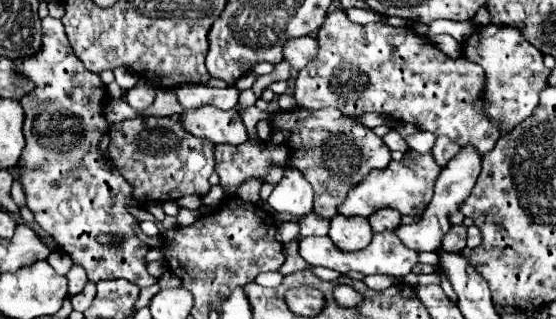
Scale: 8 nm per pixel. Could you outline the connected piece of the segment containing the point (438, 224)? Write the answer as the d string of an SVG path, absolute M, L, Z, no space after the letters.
M462 147L460 155L456 155L456 159L452 159L452 163L448 163L438 181L436 181L436 187L434 187L434 197L432 201L428 203L428 207L424 209L424 215L418 217L412 225L400 225L396 229L396 235L400 237L400 241L414 249L414 251L438 251L438 247L442 245L442 239L444 235L448 233L448 229L452 227L450 225L450 213L458 211L460 209L460 203L464 203L464 199L472 193L472 187L478 179L478 173L480 173L480 153L476 153L474 147Z

